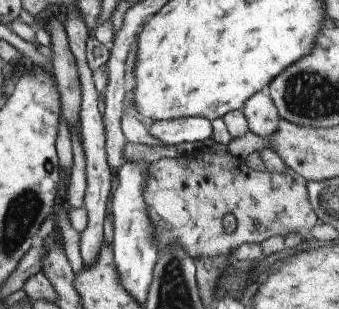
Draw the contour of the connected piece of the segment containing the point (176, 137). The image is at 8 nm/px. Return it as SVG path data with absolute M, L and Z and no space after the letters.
M184 118L179 120L156 120L147 126L149 135L164 145L202 142L212 138L211 120L206 118Z

